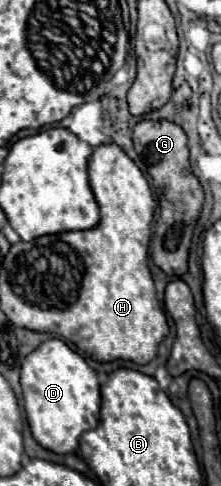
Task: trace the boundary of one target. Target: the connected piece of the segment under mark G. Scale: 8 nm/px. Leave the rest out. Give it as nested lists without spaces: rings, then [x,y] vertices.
[[[139,121],[133,129],[133,143],[135,143],[135,151],[145,161],[145,167],[149,167],[153,185],[161,189],[161,197],[159,197],[161,215],[155,225],[155,235],[151,241],[153,245],[151,259],[167,275],[177,275],[177,277],[185,275],[193,227],[197,223],[203,205],[203,189],[189,169],[187,135],[179,125],[171,121]]]

